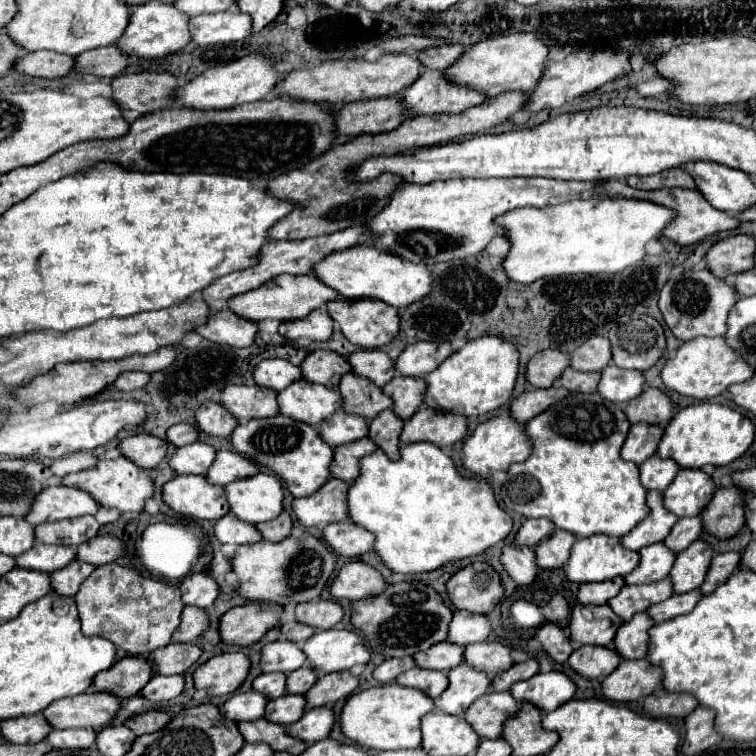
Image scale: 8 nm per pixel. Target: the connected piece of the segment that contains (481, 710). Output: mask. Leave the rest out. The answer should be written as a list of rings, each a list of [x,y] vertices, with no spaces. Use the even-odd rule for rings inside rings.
[[[489,691],[481,695],[465,711],[465,721],[475,729],[481,739],[499,739],[503,721],[519,709],[519,703],[509,693]]]

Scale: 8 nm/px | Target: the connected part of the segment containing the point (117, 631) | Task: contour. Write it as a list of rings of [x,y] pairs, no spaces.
[[[107,563],[103,567],[97,567],[81,583],[81,589],[75,595],[75,603],[77,603],[77,609],[79,609],[81,631],[85,635],[105,637],[105,639],[113,641],[113,645],[117,645],[117,649],[121,649],[125,653],[131,653],[131,655],[147,655],[147,653],[151,653],[159,647],[169,645],[171,635],[179,625],[179,615],[181,615],[181,609],[183,609],[179,587],[169,585],[169,583],[159,581],[159,579],[143,577],[137,569],[119,567],[117,563]]]

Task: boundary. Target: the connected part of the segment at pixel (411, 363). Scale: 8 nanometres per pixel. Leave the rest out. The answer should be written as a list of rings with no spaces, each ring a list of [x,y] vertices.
[[[415,343],[405,347],[399,357],[393,361],[395,371],[399,375],[409,377],[425,377],[431,373],[441,361],[445,361],[451,355],[451,347],[447,343]]]

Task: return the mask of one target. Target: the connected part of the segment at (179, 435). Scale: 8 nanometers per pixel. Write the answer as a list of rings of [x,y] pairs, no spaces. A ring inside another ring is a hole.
[[[179,423],[179,425],[173,425],[167,429],[167,441],[177,441],[177,443],[171,443],[175,447],[181,447],[181,445],[189,445],[189,443],[195,443],[197,441],[197,435],[199,431],[193,427],[193,425],[185,425],[185,423]]]

